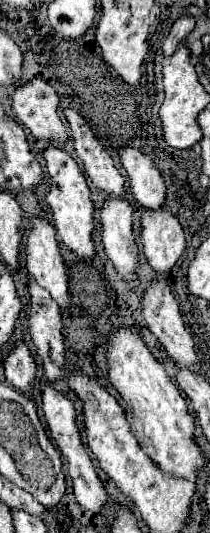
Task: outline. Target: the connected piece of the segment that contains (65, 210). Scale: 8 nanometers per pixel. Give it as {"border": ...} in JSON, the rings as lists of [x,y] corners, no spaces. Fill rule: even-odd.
{"border":[[[48,147],[44,151],[46,159],[46,179],[48,179],[48,191],[46,191],[46,201],[52,209],[52,219],[58,231],[58,237],[82,259],[88,259],[94,255],[94,241],[92,241],[92,231],[94,231],[94,205],[90,199],[90,189],[86,185],[86,179],[76,165],[76,161],[60,147]]]}

